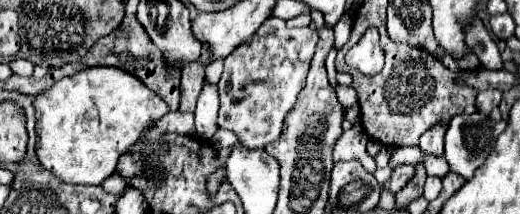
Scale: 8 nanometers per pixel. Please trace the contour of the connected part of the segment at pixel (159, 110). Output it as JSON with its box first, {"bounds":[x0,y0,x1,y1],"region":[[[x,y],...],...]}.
{"bounds":[34,66,170,186],"region":[[[112,66],[86,68],[74,76],[58,80],[48,90],[34,98],[36,110],[36,156],[40,164],[66,184],[100,186],[114,170],[118,158],[138,140],[148,122],[154,122],[170,112],[166,102],[146,88],[138,78]]]}

